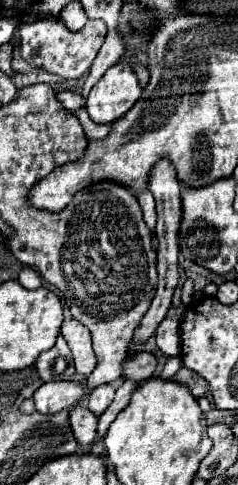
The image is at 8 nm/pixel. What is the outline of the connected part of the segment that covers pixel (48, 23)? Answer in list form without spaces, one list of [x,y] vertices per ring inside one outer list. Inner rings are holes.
[[[43,18],[43,20],[21,24],[17,28],[17,32],[19,32],[21,58],[31,66],[57,74],[61,78],[85,76],[105,40],[105,30],[103,30],[101,20],[89,20],[79,32],[73,32],[65,26],[65,22],[61,18]]]

